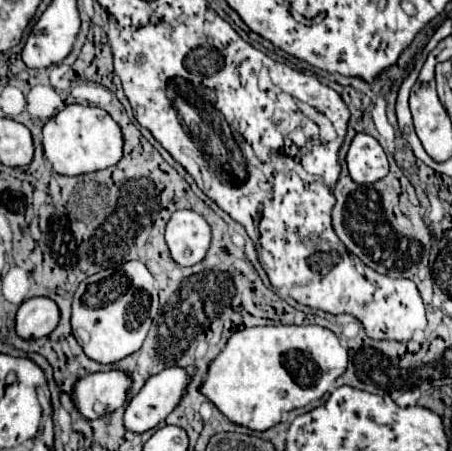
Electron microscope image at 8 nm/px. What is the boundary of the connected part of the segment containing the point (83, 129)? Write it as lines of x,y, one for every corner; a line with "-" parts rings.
69,104
43,126
43,152
57,174
87,174
115,166
123,158
123,132
103,108

